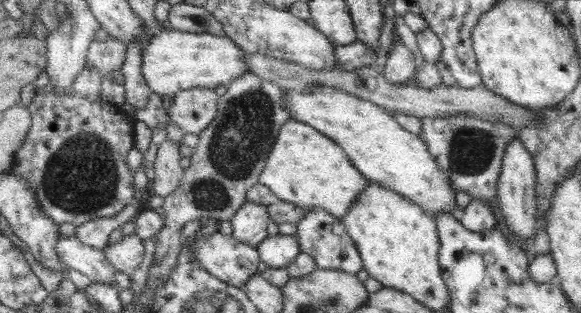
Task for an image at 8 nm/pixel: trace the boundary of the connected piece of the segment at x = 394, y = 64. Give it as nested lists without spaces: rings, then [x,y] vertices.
[[[396,35],[396,46],[388,54],[386,78],[396,86],[406,85],[413,82],[412,78],[417,74],[417,68],[412,50]]]

